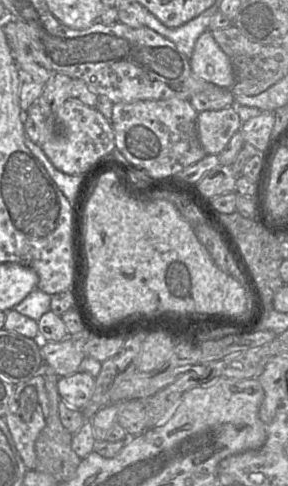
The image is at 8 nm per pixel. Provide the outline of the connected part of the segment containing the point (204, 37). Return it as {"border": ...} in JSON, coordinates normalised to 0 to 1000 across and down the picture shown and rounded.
{"border":[[[712,64],[684,80],[660,134],[684,158],[726,171],[785,183],[813,175],[799,121],[747,84],[736,64]]]}

